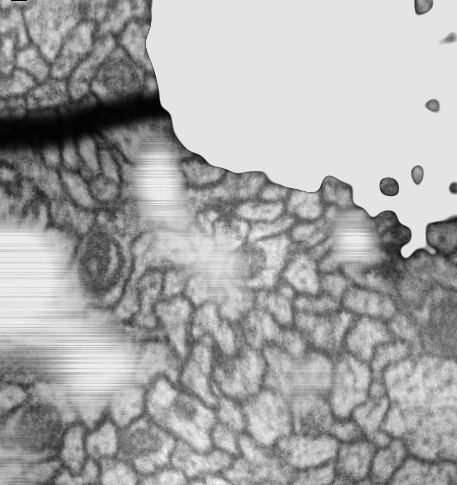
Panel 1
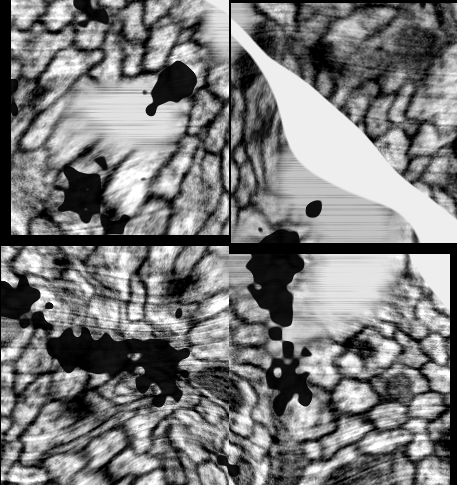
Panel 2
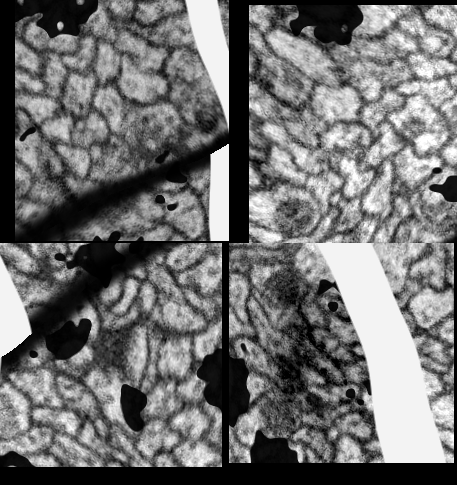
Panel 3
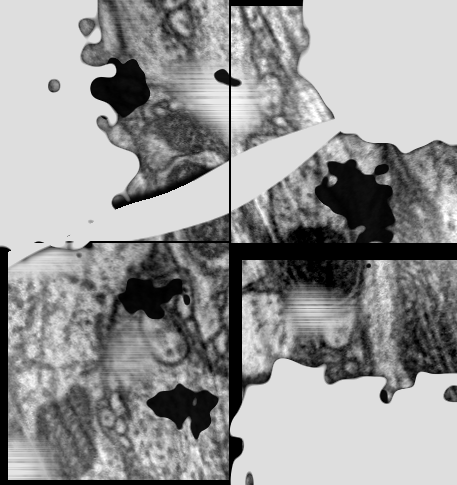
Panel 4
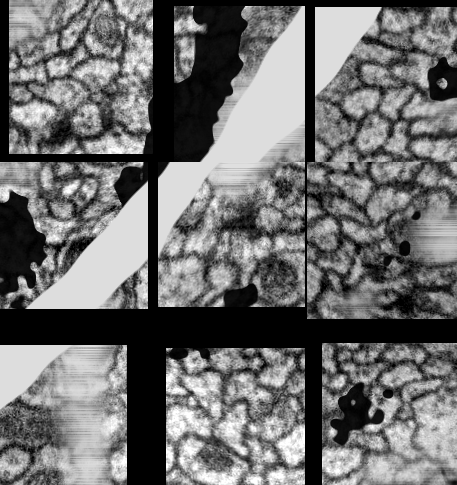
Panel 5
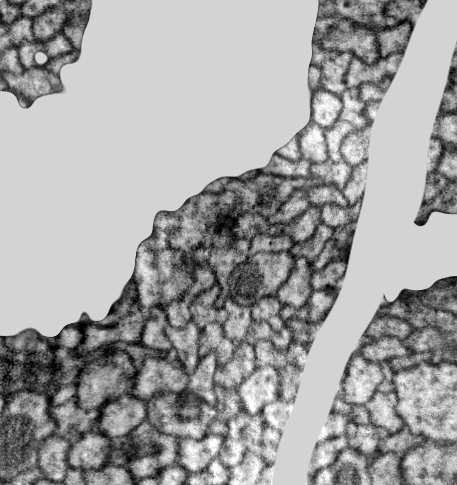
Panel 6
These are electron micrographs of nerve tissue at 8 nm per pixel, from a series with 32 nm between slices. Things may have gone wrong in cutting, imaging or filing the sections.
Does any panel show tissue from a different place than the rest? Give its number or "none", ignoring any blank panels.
4

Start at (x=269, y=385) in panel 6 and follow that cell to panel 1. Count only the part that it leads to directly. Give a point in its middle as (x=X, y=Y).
(x=273, y=418)

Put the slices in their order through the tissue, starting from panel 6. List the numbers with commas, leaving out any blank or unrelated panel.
6, 5, 2, 3, 1

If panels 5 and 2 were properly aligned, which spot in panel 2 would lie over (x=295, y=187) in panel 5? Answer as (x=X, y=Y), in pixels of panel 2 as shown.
(x=201, y=183)

